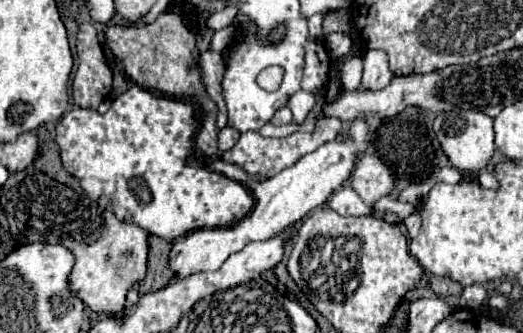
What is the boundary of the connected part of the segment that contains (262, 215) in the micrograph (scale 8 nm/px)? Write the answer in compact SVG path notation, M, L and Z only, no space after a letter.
M355 119L351 123L349 131L345 133L343 141L329 141L329 143L321 145L319 149L315 149L313 153L303 155L295 165L291 165L291 167L283 169L281 173L277 173L275 177L269 177L263 181L251 179L237 165L223 163L223 159L213 159L209 163L209 169L213 169L237 183L243 183L255 197L255 207L241 221L235 221L233 225L215 227L215 229L197 229L197 231L191 231L191 233L179 237L171 249L171 269L175 271L175 275L187 277L187 275L193 275L199 271L215 271L225 263L225 259L231 253L241 251L247 243L271 239L273 235L281 233L285 227L301 221L311 209L323 205L333 195L333 191L337 191L349 179L359 155L363 155L367 149L369 133L371 133L371 129L369 129L367 121Z

